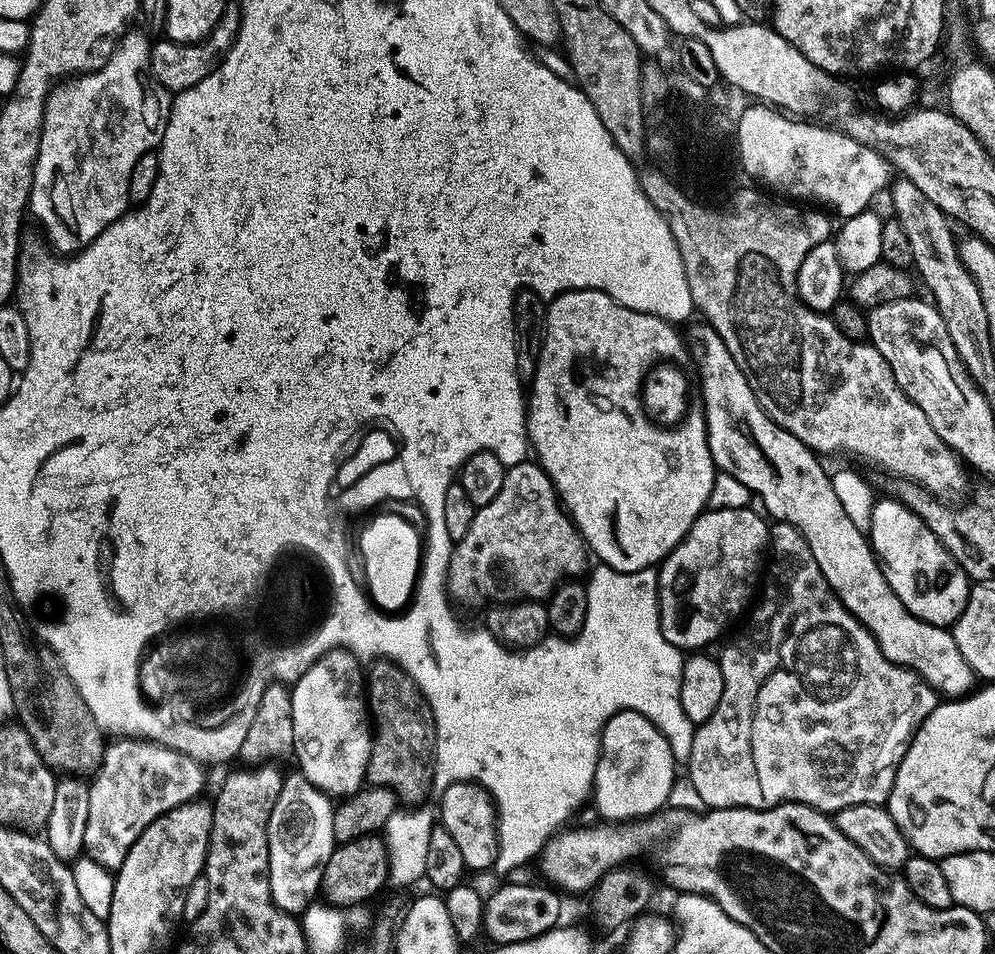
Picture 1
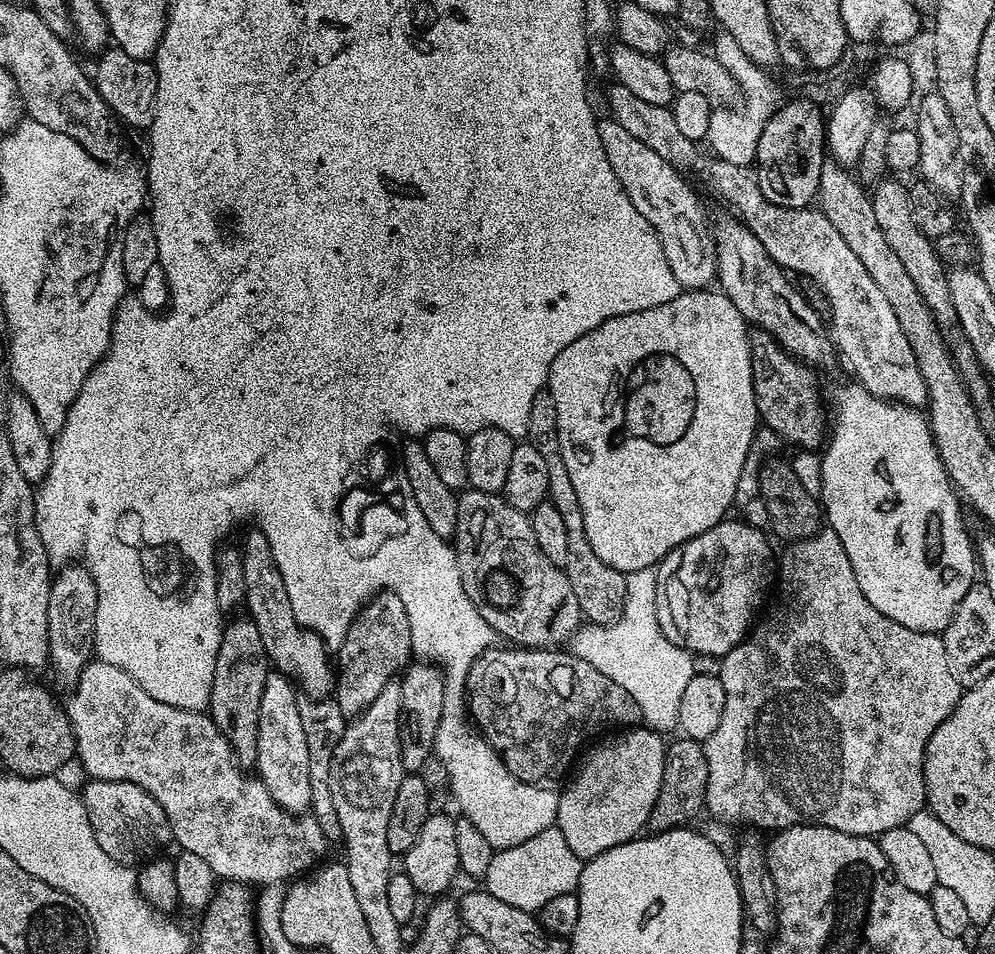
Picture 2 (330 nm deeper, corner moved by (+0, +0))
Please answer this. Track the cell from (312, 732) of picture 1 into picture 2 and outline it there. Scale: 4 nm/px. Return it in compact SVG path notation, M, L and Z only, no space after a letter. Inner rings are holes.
M253 530L242 543L242 551L246 578L243 607L248 619L254 622L254 626L258 626L258 635L262 638L262 646L266 646L269 661L275 671L291 678L307 695L313 698L327 697L334 688L333 657L318 633L302 627L295 620L291 612L290 594L282 582L282 574L272 557L266 534Z

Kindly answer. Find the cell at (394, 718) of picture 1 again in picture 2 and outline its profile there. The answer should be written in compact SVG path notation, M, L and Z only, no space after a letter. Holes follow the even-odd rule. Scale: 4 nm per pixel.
M381 590L371 599L357 616L355 613L351 617L348 633L338 653L334 699L346 718L355 718L366 711L370 702L382 694L386 685L393 683L397 673L407 668L414 656L414 637L402 598L393 592Z

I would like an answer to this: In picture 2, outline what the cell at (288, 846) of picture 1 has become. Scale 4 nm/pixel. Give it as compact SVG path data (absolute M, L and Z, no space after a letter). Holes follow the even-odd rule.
M269 671L266 690L262 690L262 706L258 706L258 750L255 771L270 790L270 798L285 812L304 814L312 807L310 782L310 750L302 730L302 714L298 714L298 688L282 672Z

